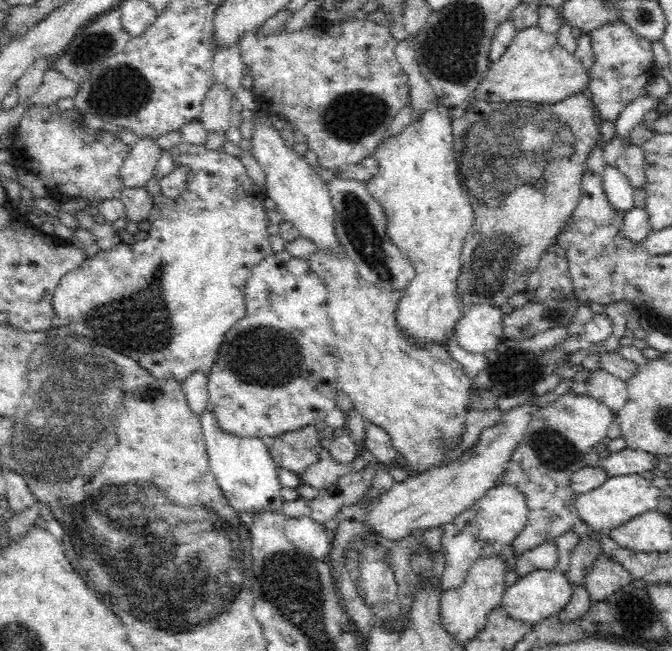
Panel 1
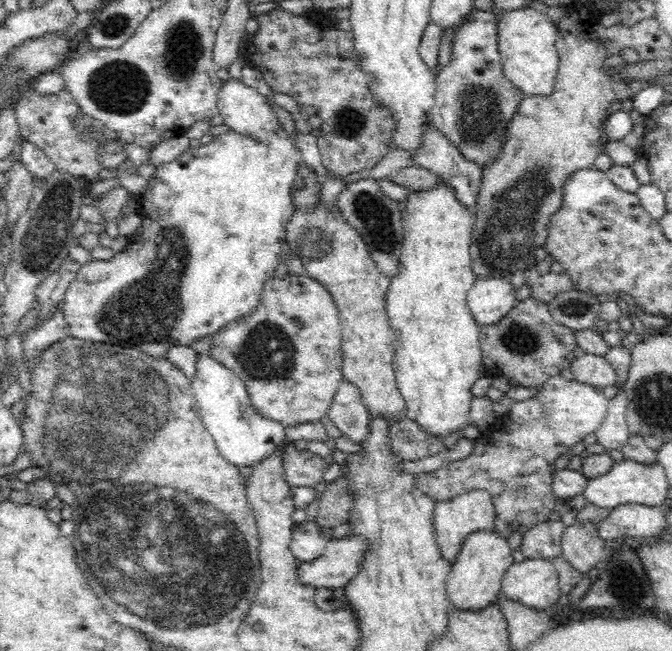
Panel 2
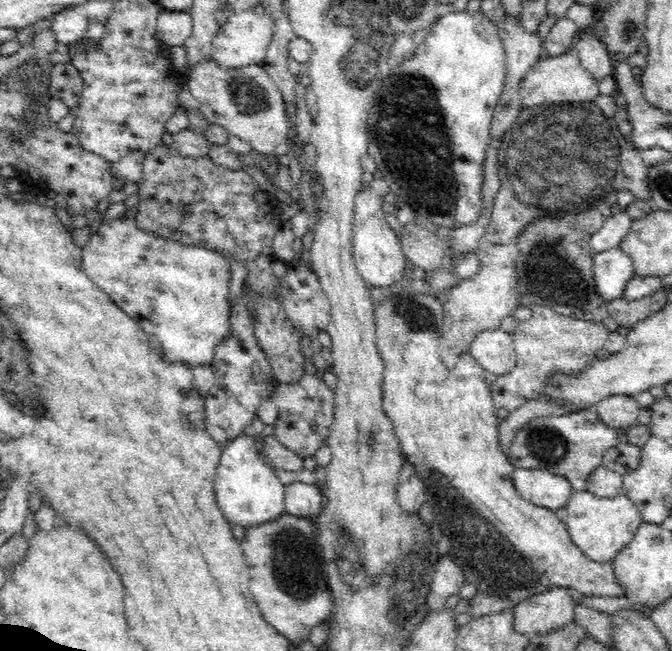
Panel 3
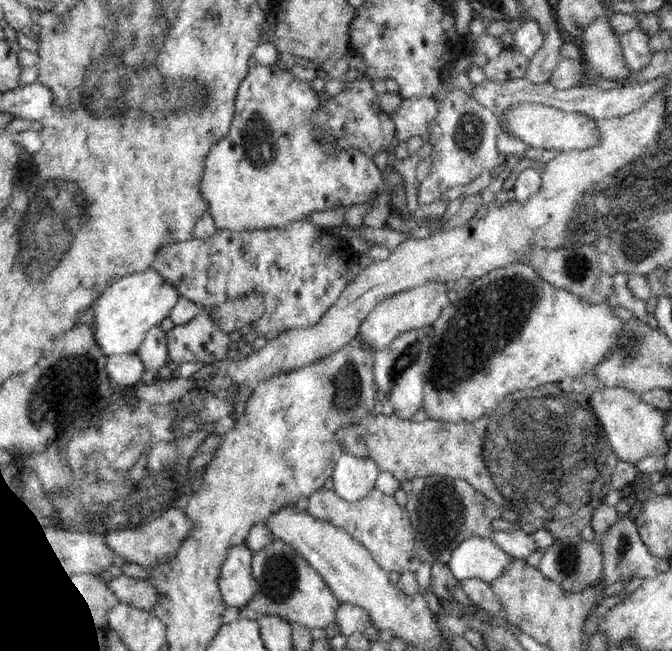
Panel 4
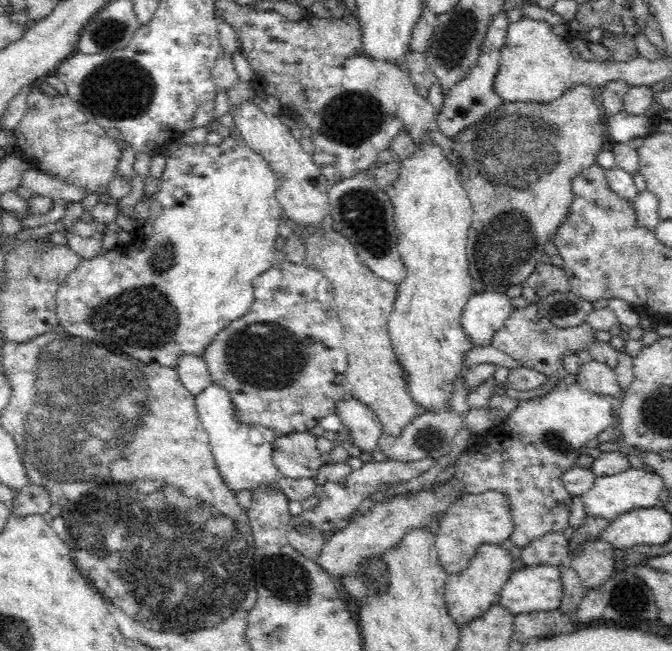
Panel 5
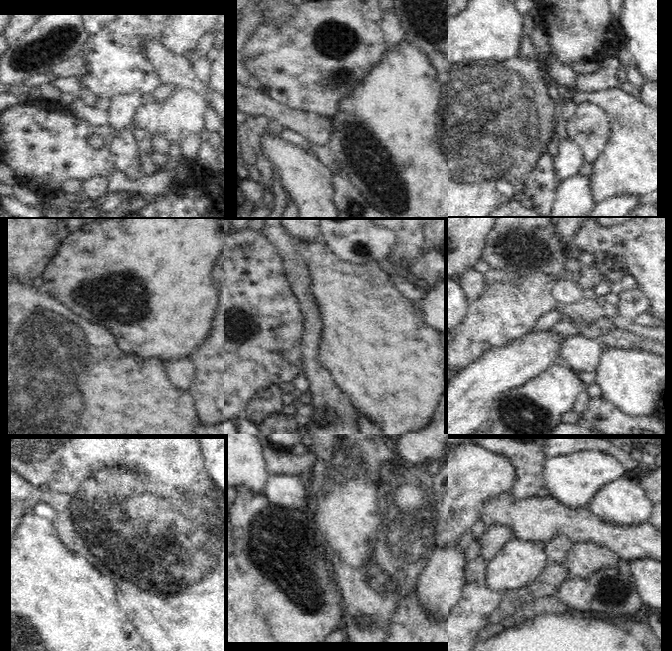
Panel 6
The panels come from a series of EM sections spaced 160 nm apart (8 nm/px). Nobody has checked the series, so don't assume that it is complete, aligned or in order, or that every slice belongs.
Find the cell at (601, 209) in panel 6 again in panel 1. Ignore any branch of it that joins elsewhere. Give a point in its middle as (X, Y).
(667, 241)

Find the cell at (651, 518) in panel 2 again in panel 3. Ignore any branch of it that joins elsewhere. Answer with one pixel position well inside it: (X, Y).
(653, 567)

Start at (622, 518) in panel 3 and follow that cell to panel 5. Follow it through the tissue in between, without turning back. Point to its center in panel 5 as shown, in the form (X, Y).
(632, 490)

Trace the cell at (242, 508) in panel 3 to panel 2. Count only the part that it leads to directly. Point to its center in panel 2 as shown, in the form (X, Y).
(242, 434)

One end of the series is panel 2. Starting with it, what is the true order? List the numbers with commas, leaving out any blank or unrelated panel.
2, 5, 1, 6, 4, 3

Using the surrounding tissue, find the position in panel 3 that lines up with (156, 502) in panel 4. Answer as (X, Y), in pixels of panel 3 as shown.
(431, 528)

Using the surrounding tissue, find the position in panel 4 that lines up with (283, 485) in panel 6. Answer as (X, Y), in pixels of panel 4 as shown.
(130, 364)

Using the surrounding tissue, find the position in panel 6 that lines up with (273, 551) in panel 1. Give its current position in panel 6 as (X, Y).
(257, 507)

